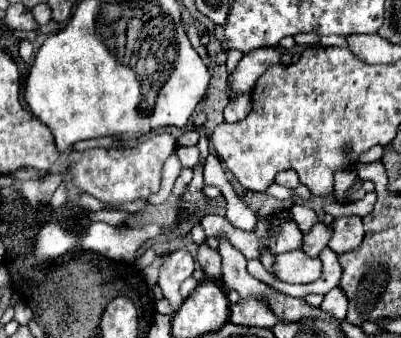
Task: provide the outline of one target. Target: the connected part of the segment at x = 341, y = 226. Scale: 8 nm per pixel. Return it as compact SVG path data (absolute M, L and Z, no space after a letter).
M340 216L332 222L332 240L328 246L334 252L350 252L356 250L362 244L364 230L362 230L362 218L360 216Z

